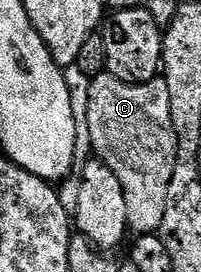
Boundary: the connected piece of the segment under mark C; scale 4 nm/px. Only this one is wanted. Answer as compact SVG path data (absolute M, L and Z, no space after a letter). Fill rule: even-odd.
M104 70L98 71L98 76L94 75L89 82L91 98L87 102L87 122L91 126L91 146L93 156L109 167L119 178L119 186L123 186L125 197L127 198L127 222L130 229L137 234L157 234L160 233L163 222L163 210L167 210L167 186L171 186L171 174L175 174L175 162L177 161L177 139L175 138L175 126L171 126L171 90L167 90L167 82L164 78L148 80L142 84L128 84L119 78L115 78Z

